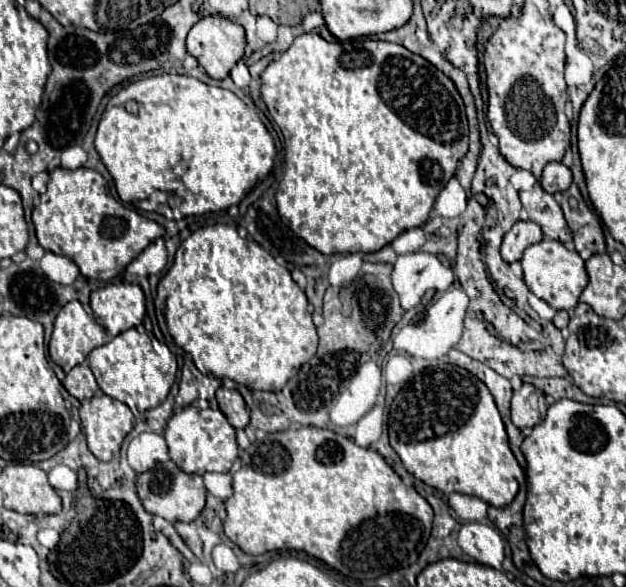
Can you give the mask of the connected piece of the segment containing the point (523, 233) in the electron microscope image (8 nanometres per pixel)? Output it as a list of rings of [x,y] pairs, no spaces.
[[[517,221],[503,237],[503,243],[501,243],[501,257],[507,261],[507,263],[513,263],[513,261],[519,261],[523,251],[533,245],[533,243],[539,243],[543,239],[543,231],[537,223],[533,221]]]

